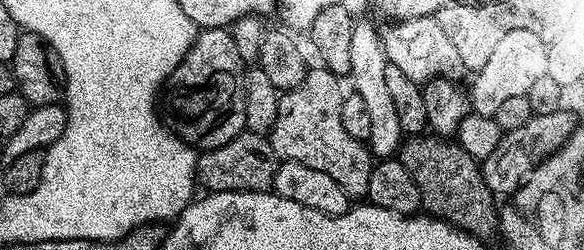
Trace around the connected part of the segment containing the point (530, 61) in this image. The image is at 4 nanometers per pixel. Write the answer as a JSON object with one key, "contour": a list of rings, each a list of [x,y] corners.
{"contour":[[[514,29],[506,33],[497,43],[497,47],[493,47],[485,67],[474,74],[472,81],[475,82],[469,88],[472,110],[482,117],[494,117],[498,108],[508,99],[513,99],[513,95],[526,97],[533,82],[547,73],[547,47],[548,42],[533,35],[533,31]]]}

